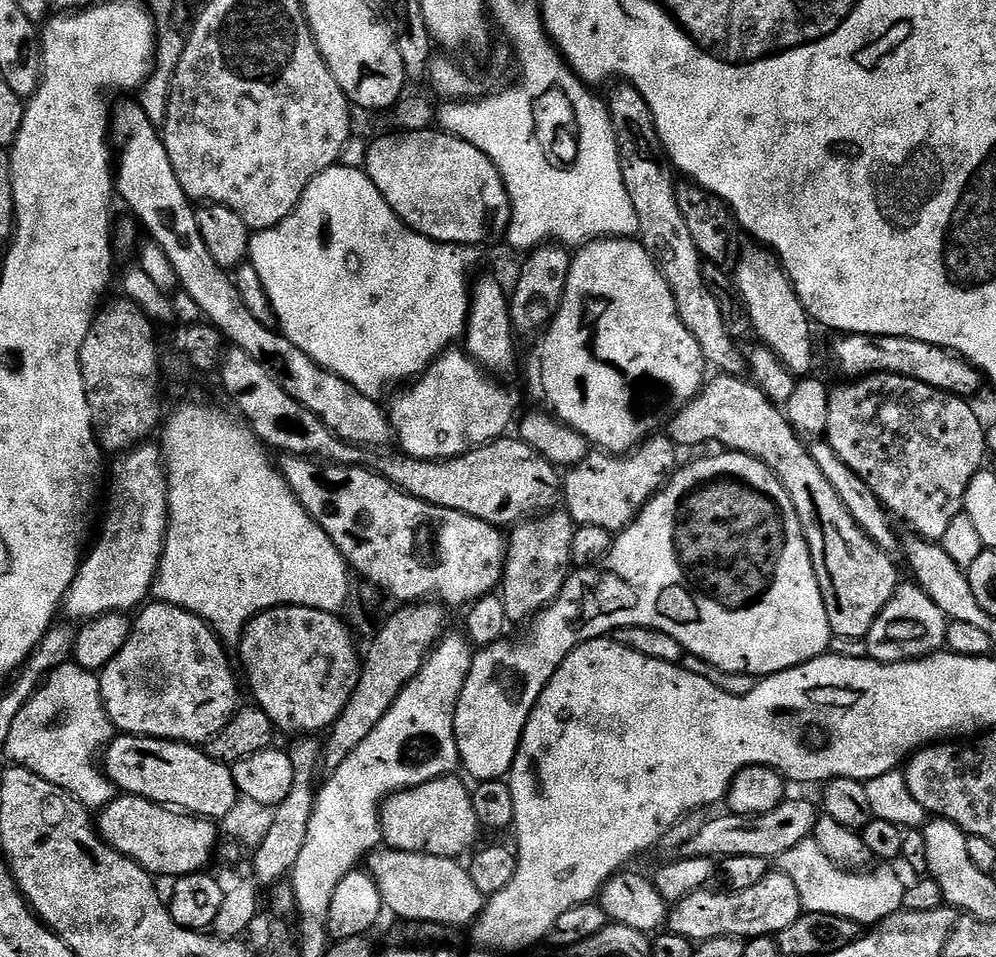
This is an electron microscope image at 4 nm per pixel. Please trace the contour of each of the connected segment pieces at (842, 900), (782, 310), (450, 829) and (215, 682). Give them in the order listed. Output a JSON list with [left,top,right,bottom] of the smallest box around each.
[[778,838,906,926],[736,246,813,378],[380,775,482,858],[99,602,241,745]]

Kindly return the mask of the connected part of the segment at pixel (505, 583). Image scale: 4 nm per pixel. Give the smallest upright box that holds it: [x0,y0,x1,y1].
[502,510,577,625]

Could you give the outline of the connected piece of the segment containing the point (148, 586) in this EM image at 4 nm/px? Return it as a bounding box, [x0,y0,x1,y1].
[62,442,168,622]

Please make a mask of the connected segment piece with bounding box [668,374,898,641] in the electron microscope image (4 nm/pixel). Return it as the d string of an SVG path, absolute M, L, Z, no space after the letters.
M723 374L713 377L701 388L700 394L672 418L668 426L669 439L680 448L717 440L725 449L758 458L758 462L775 474L786 494L790 494L794 510L798 510L798 522L802 522L833 637L863 641L886 602L896 593L897 561L887 556L861 530L858 522L850 518L850 510L842 506L842 498L834 494L834 486L830 486L826 474L818 470L805 441L791 427L780 428L780 420L775 416L777 405L771 404L747 379Z

